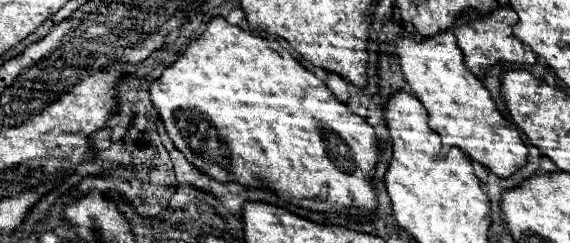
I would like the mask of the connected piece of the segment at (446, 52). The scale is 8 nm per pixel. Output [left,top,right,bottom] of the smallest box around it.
[396,32,530,178]

